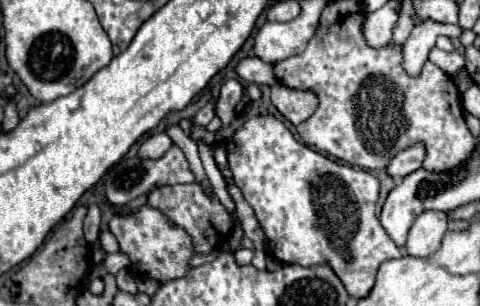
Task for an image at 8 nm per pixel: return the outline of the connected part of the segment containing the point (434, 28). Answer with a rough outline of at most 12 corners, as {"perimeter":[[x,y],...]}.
{"perimeter":[[421,21],[403,45],[403,67],[417,75],[439,35],[457,39],[459,25]]}

